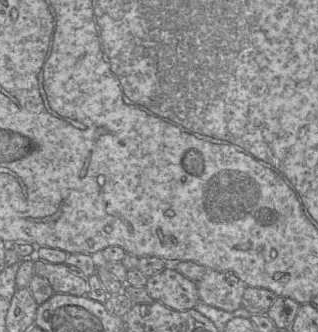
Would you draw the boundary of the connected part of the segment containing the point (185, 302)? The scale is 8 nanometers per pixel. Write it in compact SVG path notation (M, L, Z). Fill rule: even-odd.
M167 266L148 278L145 288L154 301L176 311L190 310L200 300L196 282L173 266Z

